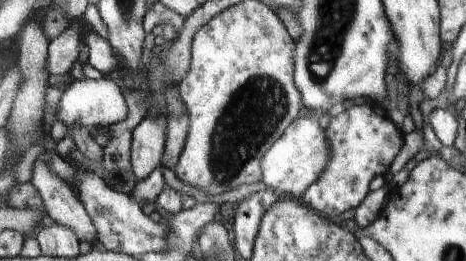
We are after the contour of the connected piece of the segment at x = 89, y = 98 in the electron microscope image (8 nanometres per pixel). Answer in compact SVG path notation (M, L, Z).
M103 76L101 79L74 80L70 88L61 95L57 117L63 125L71 130L71 127L111 127L120 123L127 117L127 105L123 98L122 91L114 83L112 77Z

